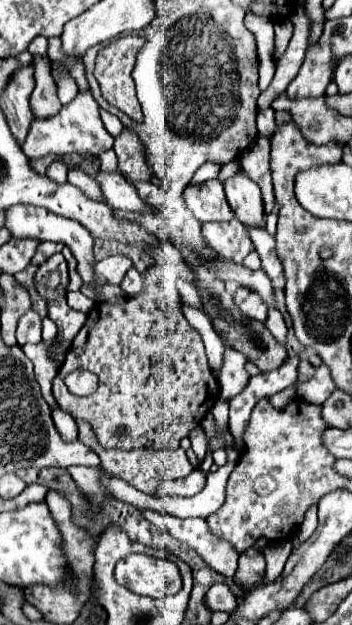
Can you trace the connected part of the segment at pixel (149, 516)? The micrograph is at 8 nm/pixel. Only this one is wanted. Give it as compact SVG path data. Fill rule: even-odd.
M140 510L142 516L154 524L160 532L168 532L176 540L188 544L212 570L228 578L234 576L238 566L238 552L210 532L202 518L174 518L170 514L158 514L154 510Z

